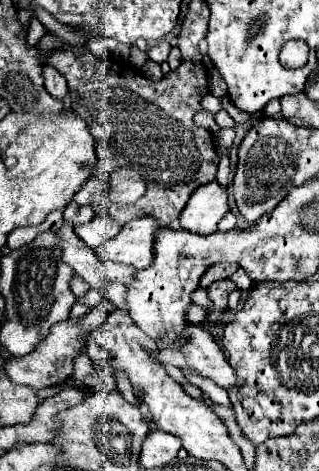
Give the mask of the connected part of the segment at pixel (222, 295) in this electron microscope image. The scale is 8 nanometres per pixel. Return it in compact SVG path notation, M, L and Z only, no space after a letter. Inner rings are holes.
M222 279L222 281L214 281L214 285L210 285L206 291L208 291L208 297L212 299L212 303L214 303L216 309L226 309L228 295L232 291L238 291L238 287L230 279Z

